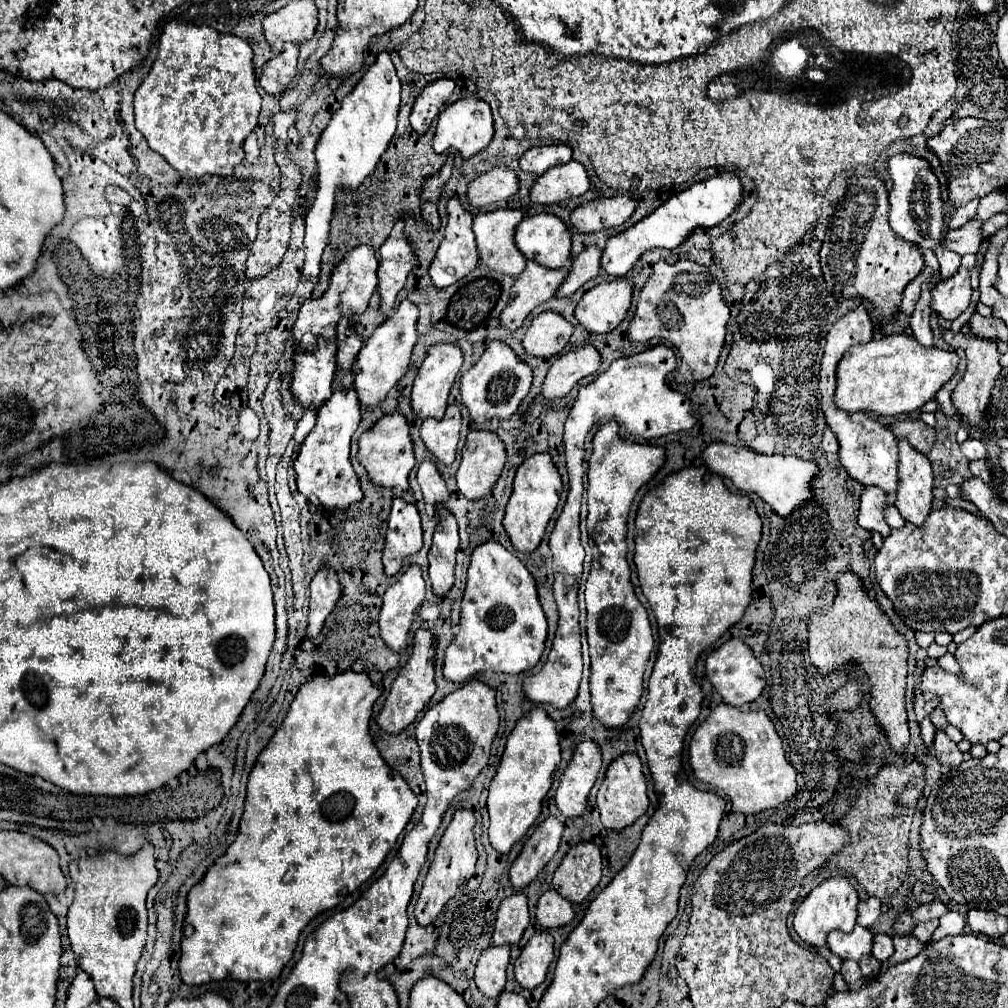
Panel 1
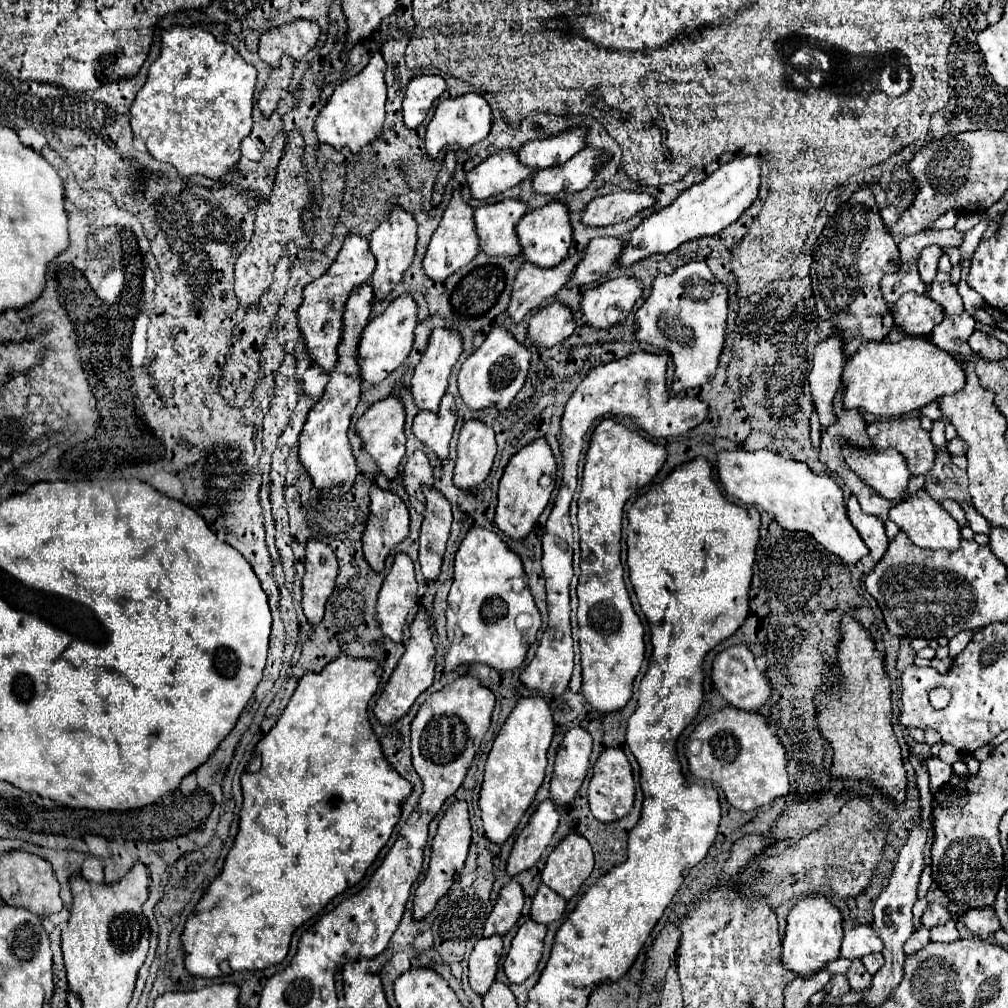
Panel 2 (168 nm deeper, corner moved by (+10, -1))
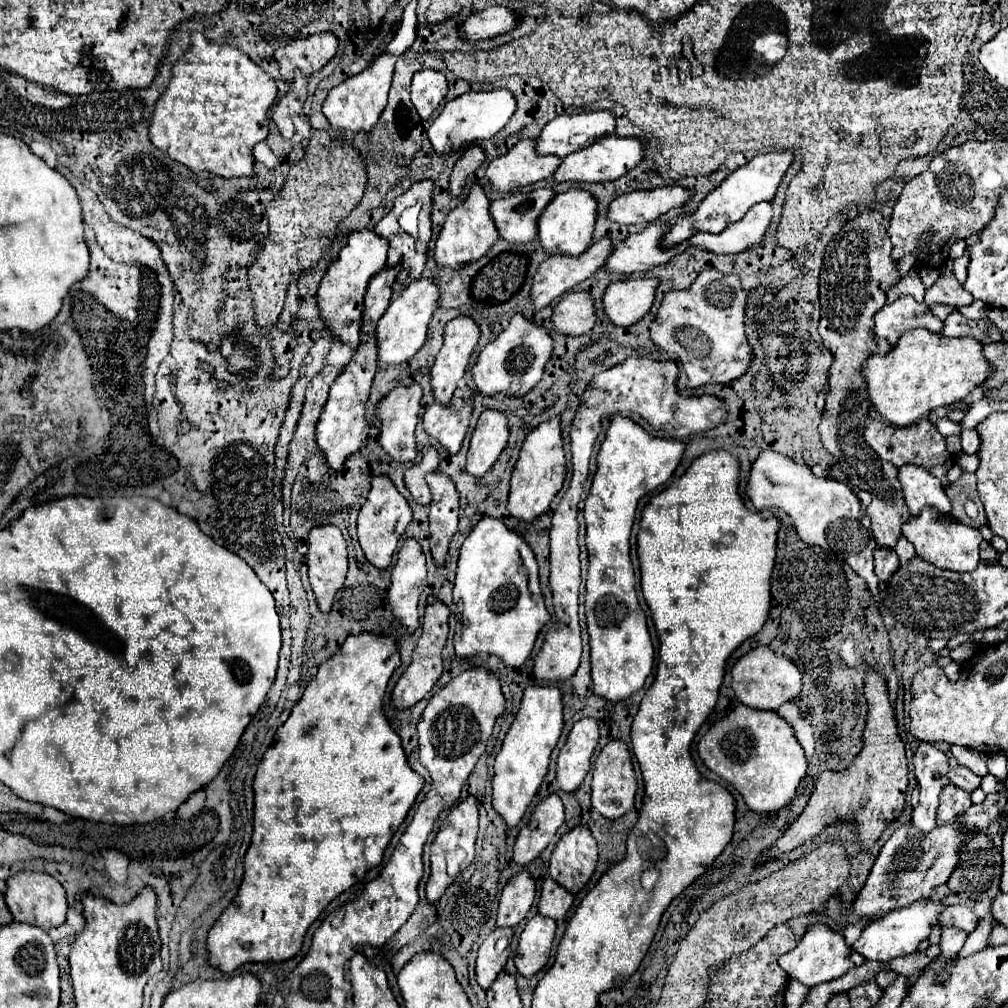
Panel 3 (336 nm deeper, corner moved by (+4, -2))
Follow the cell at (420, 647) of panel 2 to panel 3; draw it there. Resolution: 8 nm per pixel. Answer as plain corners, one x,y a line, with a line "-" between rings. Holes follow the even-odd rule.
428,597
424,621
422,621
422,635
420,635
418,645
414,649
412,663
408,665
408,669
402,673
402,677
398,679
398,683
392,689
390,703
394,709
408,709
408,707
416,705
436,685
436,681
442,675
442,647
446,643
446,637
448,637
448,607
442,601

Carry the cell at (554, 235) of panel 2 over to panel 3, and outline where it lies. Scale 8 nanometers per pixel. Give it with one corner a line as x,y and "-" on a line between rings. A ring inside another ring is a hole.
570,189
566,193
556,195
538,219
538,239
542,249
552,255
566,255
576,257
588,249
592,243
592,231
596,221
596,199
582,189

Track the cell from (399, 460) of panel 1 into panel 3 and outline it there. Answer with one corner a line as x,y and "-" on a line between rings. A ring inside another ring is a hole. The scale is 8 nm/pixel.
396,387
376,407
382,421
380,445
398,463
416,459
414,429
418,421
422,387

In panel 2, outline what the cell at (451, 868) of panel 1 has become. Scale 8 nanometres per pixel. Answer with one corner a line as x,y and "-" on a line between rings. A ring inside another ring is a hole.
458,800
446,810
446,814
442,816
442,820
438,824
438,832
432,842
432,856
430,856
428,872
426,872
424,880
420,882
416,896
414,896
414,910
432,910
436,906
436,902
454,884
454,876
462,870
464,860
468,856
470,834
472,834
472,830
470,830
470,818
468,818
468,804
464,800

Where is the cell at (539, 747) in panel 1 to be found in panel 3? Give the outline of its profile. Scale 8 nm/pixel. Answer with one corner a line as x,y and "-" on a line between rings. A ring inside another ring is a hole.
526,687
522,705
504,737
502,749
496,755
492,779
492,807
512,829
524,817
528,805
538,793
542,779
548,773
552,749
562,733
562,695
558,687

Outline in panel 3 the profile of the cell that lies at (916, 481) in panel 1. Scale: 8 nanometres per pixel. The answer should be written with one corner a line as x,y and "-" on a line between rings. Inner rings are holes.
932,505
924,507
920,515
910,517
910,521
902,525
902,533
904,537
908,537
908,541
914,543
916,553
930,563
936,563
936,567
952,571
974,571
978,565
978,545
982,541
982,535
974,527
966,527
956,519
940,517
940,511
936,511
936,507

